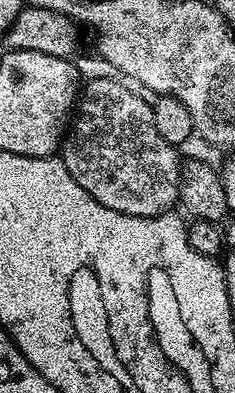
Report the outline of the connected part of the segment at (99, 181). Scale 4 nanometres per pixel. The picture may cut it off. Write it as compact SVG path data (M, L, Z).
M117 77L88 80L80 92L59 157L65 162L67 173L99 205L124 215L163 215L176 208L181 198L183 159L177 156L178 148L163 141L159 134L152 102L132 89Z

